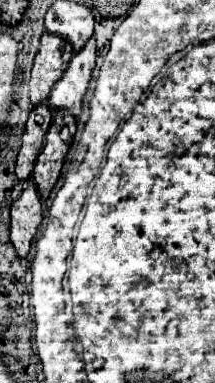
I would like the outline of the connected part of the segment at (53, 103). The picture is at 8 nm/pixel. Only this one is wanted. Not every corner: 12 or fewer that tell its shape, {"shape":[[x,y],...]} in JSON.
{"shape":[[95,37],[73,53],[49,95],[53,111],[81,113],[95,67]]}

